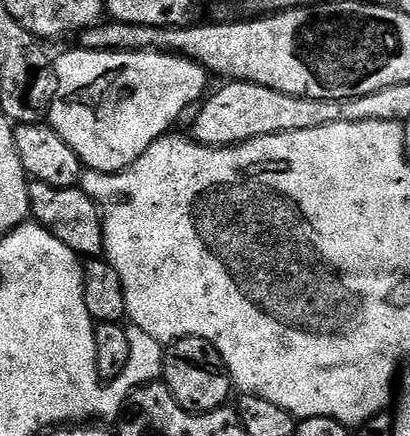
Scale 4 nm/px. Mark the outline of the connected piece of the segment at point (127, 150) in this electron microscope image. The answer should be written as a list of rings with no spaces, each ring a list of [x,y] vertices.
[[[79,46],[73,48],[73,52],[55,57],[58,90],[48,111],[47,123],[78,154],[85,169],[93,172],[121,172],[129,168],[150,150],[155,140],[169,135],[180,115],[191,104],[199,105],[209,91],[210,73],[185,56],[170,52],[89,52]]]

